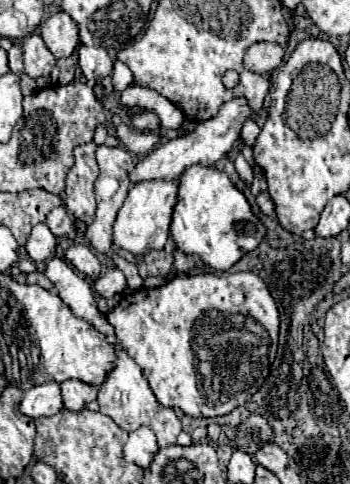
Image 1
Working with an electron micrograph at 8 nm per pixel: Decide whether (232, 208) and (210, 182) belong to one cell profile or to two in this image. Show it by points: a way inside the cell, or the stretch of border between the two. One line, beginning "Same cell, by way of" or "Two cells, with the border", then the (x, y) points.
Same cell, by way of (225, 192)

